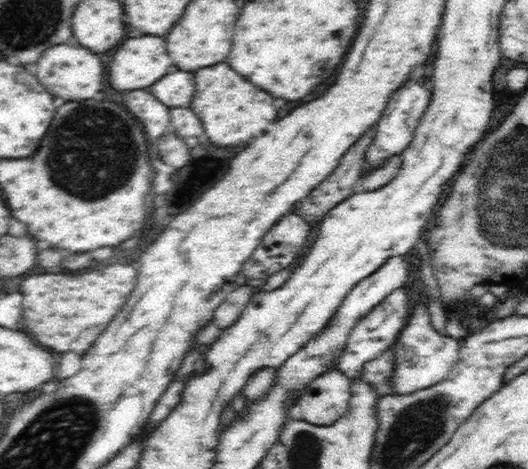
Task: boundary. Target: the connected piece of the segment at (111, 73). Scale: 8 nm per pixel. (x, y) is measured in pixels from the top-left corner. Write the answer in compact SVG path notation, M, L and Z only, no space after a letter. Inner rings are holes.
M144 35L144 37L126 39L116 49L116 53L112 55L112 61L108 63L108 79L110 79L112 87L118 91L134 91L134 89L144 89L144 87L156 83L160 77L164 77L172 69L176 69L176 67L172 67L172 59L168 55L164 37Z

